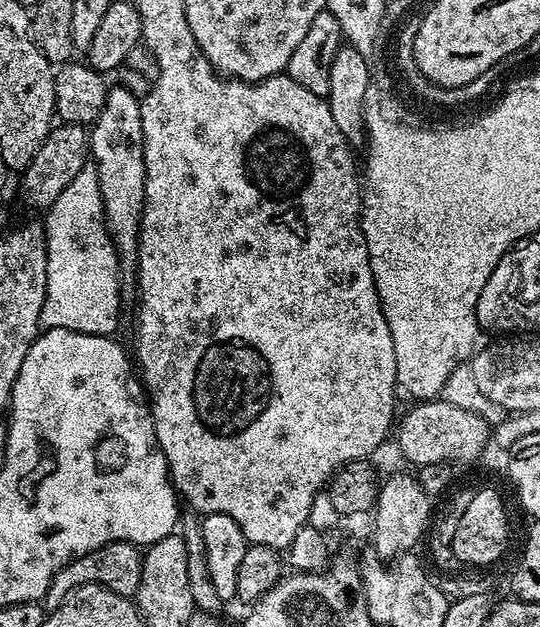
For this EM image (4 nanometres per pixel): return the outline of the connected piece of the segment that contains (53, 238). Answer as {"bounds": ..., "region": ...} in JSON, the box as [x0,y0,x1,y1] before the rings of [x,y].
{"bounds":[41,165,121,335],"region":[[[85,165],[73,181],[45,214],[47,232],[47,287],[45,304],[41,308],[41,323],[49,330],[72,330],[78,334],[114,335],[119,326],[119,302],[121,303],[121,275],[115,245],[103,220],[101,184],[97,180],[97,168]]]}

